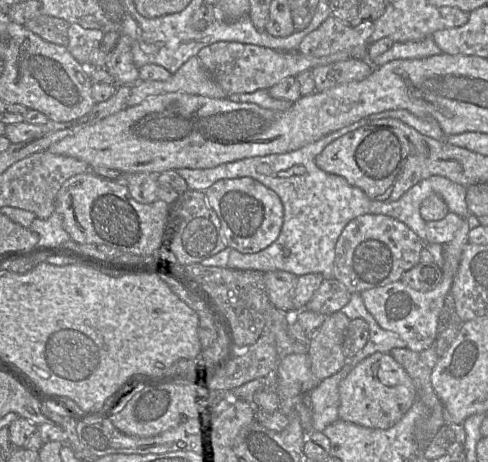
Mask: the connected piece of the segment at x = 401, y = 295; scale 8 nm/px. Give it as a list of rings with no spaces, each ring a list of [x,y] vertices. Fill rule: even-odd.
[[[463,219],[453,239],[443,247],[442,280],[429,292],[417,291],[401,280],[384,286],[370,288],[360,292],[364,305],[379,326],[398,334],[405,341],[408,349],[420,352],[434,346],[442,328],[442,312],[446,297],[450,295],[454,276],[456,275],[465,246],[469,243],[470,227],[467,219]]]

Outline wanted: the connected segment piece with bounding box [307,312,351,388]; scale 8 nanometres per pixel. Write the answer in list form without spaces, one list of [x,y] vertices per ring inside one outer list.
[[[342,312],[333,313],[327,316],[309,341],[307,354],[314,388],[324,379],[337,373],[345,364],[343,342],[350,321]]]

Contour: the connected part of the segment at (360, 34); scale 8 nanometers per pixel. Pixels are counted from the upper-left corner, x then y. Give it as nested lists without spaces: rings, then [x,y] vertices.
[[[331,14],[317,29],[303,38],[298,52],[307,56],[322,57],[339,51],[350,51],[352,59],[365,59],[369,38],[374,29],[373,21],[364,21],[356,27],[351,27]]]

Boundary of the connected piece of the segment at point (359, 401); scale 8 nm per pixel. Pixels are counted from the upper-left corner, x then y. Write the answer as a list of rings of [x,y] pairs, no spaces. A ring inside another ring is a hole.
[[[375,352],[356,364],[339,385],[340,420],[367,428],[388,429],[395,425],[417,399],[413,381],[389,353]]]

